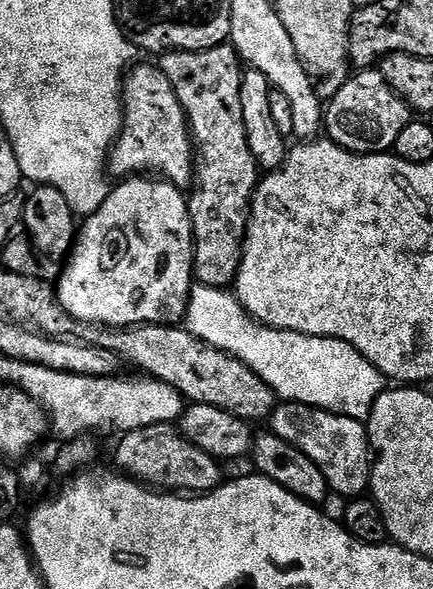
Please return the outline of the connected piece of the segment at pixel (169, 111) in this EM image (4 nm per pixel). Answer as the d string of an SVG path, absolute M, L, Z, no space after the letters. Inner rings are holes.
M147 63L132 66L123 84L123 130L111 149L110 174L131 177L136 173L150 173L187 189L192 186L195 169L195 147L187 126L187 114L177 101L173 85L158 66L151 64L150 67Z

